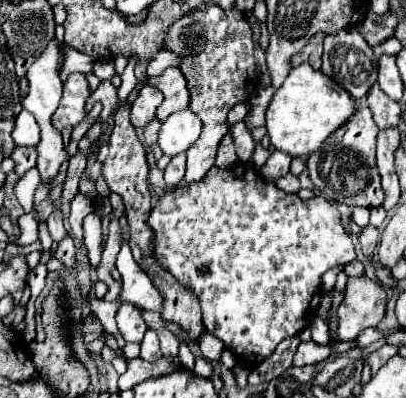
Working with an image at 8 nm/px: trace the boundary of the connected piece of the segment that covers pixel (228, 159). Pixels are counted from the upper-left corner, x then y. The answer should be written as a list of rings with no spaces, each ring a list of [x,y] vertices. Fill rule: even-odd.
[[[227,134],[221,144],[219,144],[219,150],[217,150],[217,158],[215,158],[215,166],[233,166],[237,162],[237,154],[235,154],[235,144],[233,144],[233,138],[231,134]]]

